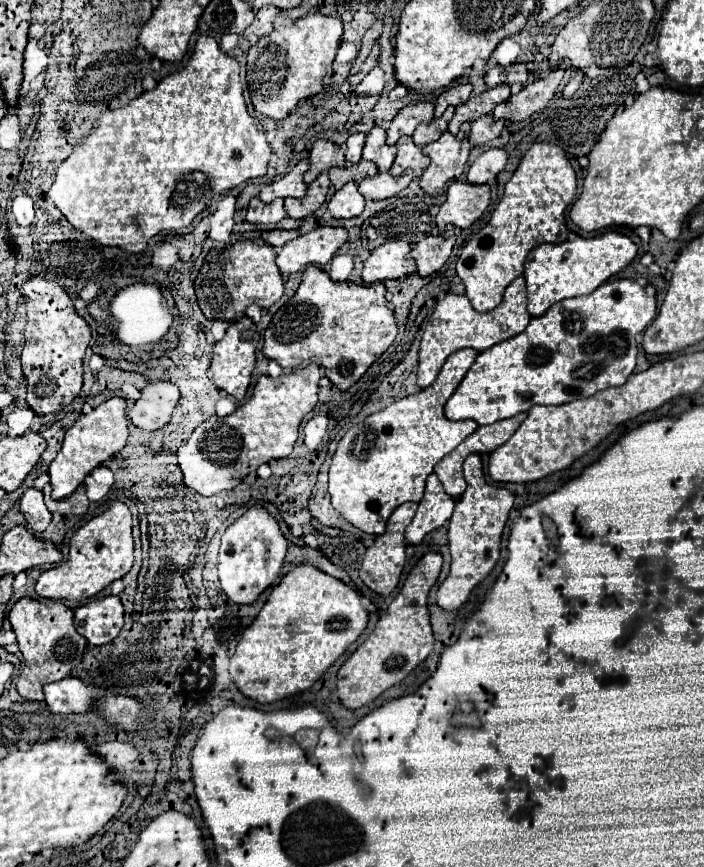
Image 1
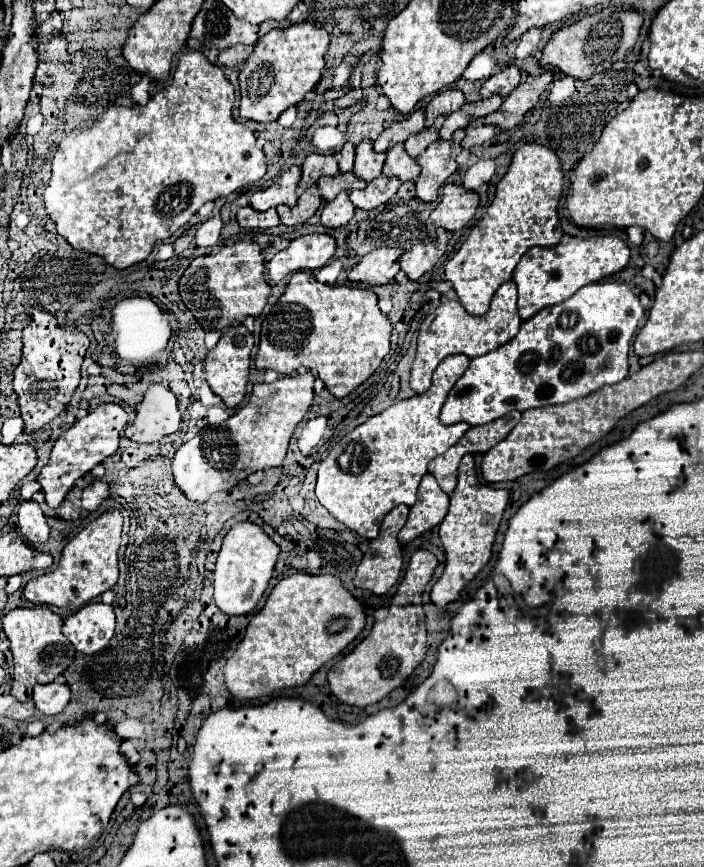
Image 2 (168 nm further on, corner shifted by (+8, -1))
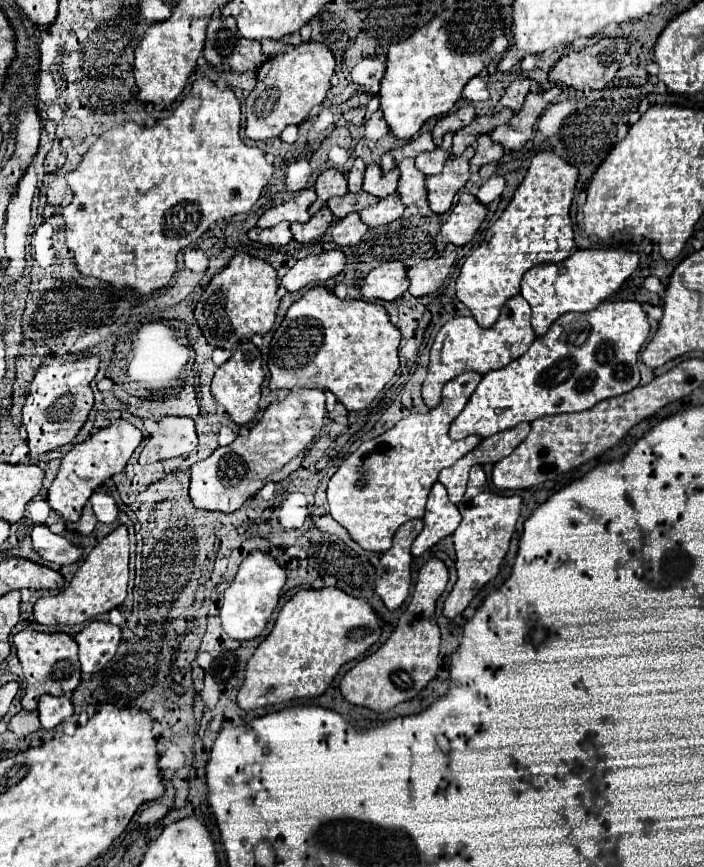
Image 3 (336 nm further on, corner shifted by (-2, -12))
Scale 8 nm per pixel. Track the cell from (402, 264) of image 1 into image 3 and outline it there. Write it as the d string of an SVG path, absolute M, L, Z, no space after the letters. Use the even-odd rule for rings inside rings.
M386 262L374 268L364 284L362 294L366 300L396 300L410 288L410 280L406 276L406 266L398 262Z

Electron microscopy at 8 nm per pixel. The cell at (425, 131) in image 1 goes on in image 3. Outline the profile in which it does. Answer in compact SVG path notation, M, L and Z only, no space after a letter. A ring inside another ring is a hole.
M448 132L448 134L444 136L442 146L438 146L438 148L432 150L432 152L424 152L422 156L416 158L416 166L418 166L418 170L424 172L426 176L440 174L442 168L444 168L446 158L450 158L450 154L452 154L452 134Z

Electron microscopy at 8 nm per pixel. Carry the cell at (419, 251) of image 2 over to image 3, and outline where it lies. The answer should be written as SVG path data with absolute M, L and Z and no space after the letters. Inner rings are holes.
M430 258L430 260L422 260L420 264L412 266L408 270L408 278L410 278L410 294L412 296L426 296L436 292L444 280L450 276L454 258Z

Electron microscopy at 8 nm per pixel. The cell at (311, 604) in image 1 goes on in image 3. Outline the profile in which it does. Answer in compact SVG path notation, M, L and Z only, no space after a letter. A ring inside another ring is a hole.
M338 588L300 590L284 604L272 632L248 660L246 680L238 692L238 706L256 710L292 698L320 696L340 666L360 658L378 638L378 616L366 600L352 598Z

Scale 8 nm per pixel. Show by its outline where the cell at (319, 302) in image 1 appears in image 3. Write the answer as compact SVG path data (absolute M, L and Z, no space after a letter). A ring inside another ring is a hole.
M324 286L310 288L296 300L272 336L268 368L270 390L330 390L348 410L364 410L398 370L400 330L376 302L340 300Z

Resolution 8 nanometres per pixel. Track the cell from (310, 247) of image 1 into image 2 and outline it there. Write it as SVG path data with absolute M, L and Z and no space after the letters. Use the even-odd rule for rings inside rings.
M310 233L294 239L286 249L276 253L266 265L272 281L280 283L286 275L300 269L324 267L336 251L336 241L326 233Z

